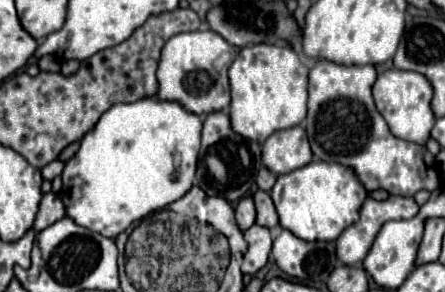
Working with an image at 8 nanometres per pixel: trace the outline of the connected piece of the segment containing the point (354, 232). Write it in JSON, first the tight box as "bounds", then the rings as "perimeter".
{"bounds":[336,195,418,263],"perimeter":[[[390,195],[386,201],[376,201],[372,197],[366,199],[360,207],[360,219],[346,227],[342,235],[336,239],[338,259],[342,263],[360,263],[370,251],[374,237],[380,227],[392,219],[410,219],[410,215],[418,213],[418,203],[412,197]]]}

